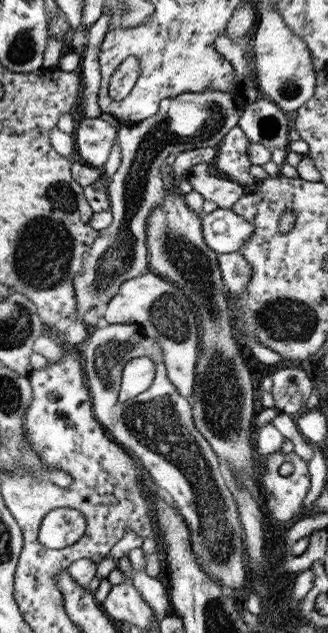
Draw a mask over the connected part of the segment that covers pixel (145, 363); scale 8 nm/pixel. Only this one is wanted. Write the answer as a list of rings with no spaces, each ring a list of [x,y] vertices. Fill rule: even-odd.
[[[147,356],[131,358],[121,368],[117,400],[125,401],[145,391],[154,377],[154,364]]]

